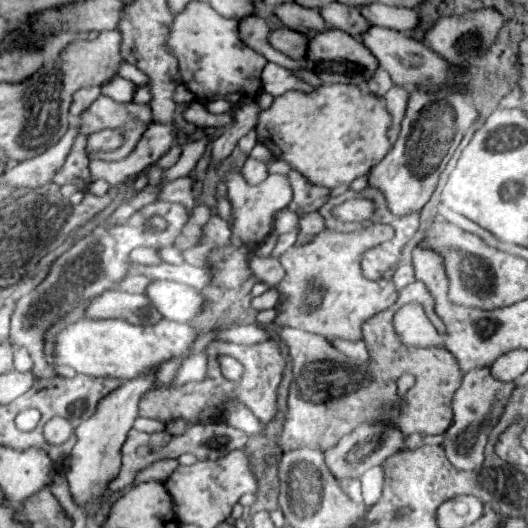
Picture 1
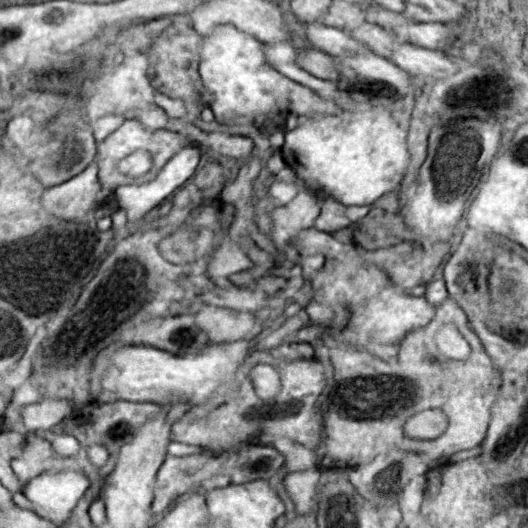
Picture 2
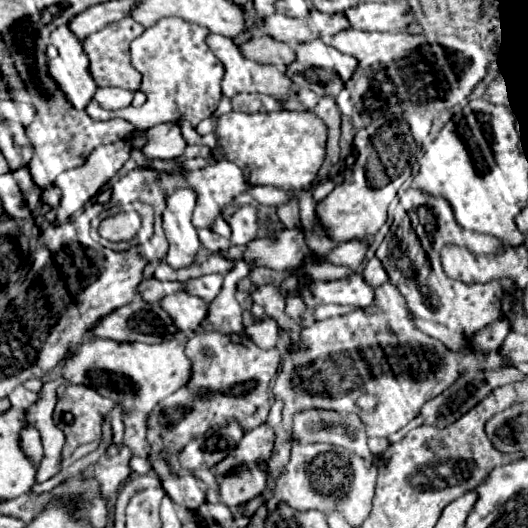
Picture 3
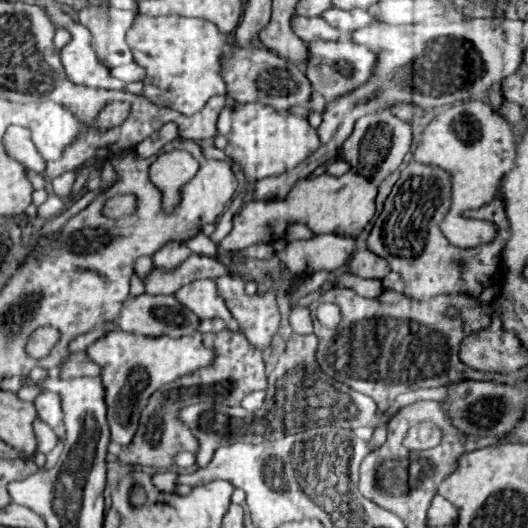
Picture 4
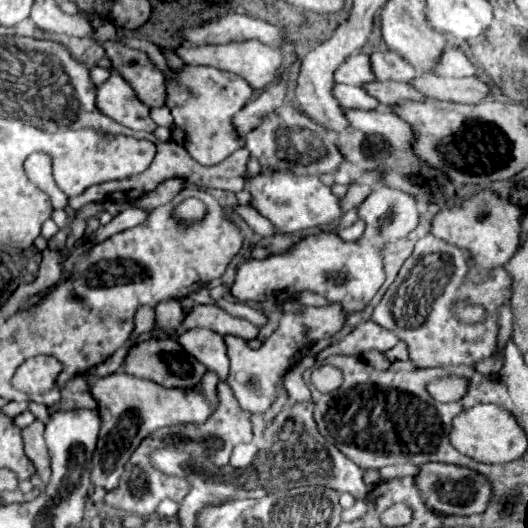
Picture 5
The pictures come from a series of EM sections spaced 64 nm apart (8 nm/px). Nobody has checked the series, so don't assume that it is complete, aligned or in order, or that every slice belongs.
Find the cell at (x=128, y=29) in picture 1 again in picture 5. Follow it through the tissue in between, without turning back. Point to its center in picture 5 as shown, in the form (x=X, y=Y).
(x=135, y=66)

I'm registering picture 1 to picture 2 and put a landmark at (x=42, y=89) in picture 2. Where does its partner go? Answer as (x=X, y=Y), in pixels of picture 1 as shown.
(x=18, y=61)

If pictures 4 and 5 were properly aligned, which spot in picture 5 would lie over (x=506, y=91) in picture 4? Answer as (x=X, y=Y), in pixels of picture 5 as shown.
(x=527, y=177)

